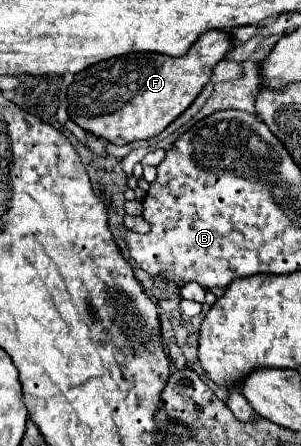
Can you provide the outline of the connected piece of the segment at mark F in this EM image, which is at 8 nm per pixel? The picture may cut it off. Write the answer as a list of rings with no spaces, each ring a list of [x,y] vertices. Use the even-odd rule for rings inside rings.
[[[209,30],[199,36],[199,40],[189,48],[185,56],[173,58],[165,54],[155,52],[133,52],[127,56],[109,58],[103,62],[97,62],[89,66],[87,70],[75,74],[75,80],[69,84],[67,100],[69,100],[69,116],[73,122],[77,122],[83,130],[93,132],[99,138],[105,138],[113,144],[127,144],[133,140],[145,140],[161,134],[189,104],[195,100],[195,96],[201,92],[201,88],[211,80],[213,66],[225,58],[227,52],[231,52],[235,46],[233,38],[225,30]]]

